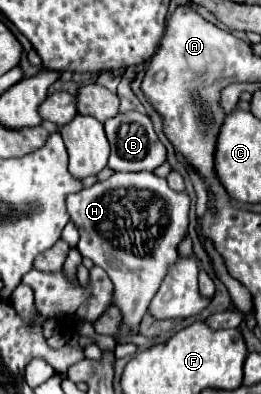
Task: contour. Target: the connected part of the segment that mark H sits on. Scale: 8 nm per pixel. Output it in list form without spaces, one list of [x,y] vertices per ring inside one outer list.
[[[115,172],[91,188],[71,194],[67,210],[85,238],[77,244],[81,256],[101,266],[115,286],[115,304],[123,312],[119,336],[133,334],[165,276],[165,266],[177,258],[177,246],[187,236],[189,196],[171,190],[167,180],[153,172]]]

